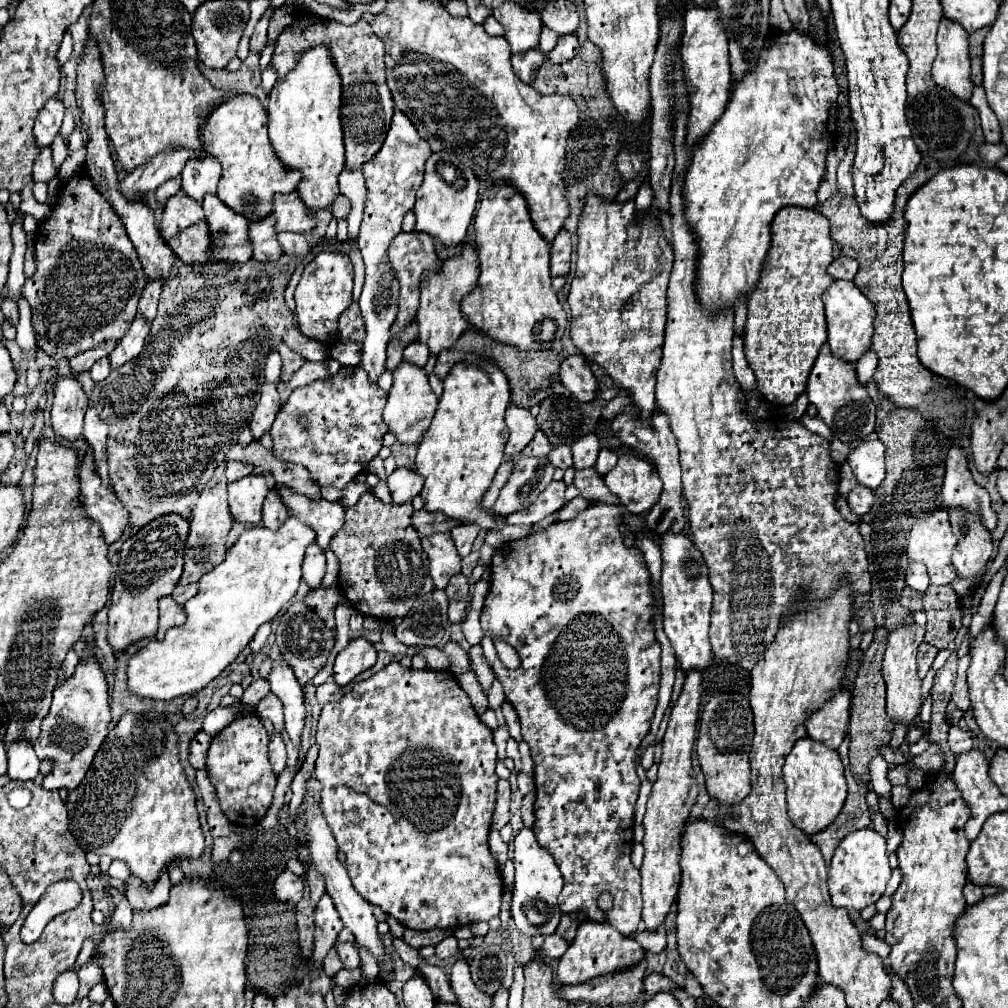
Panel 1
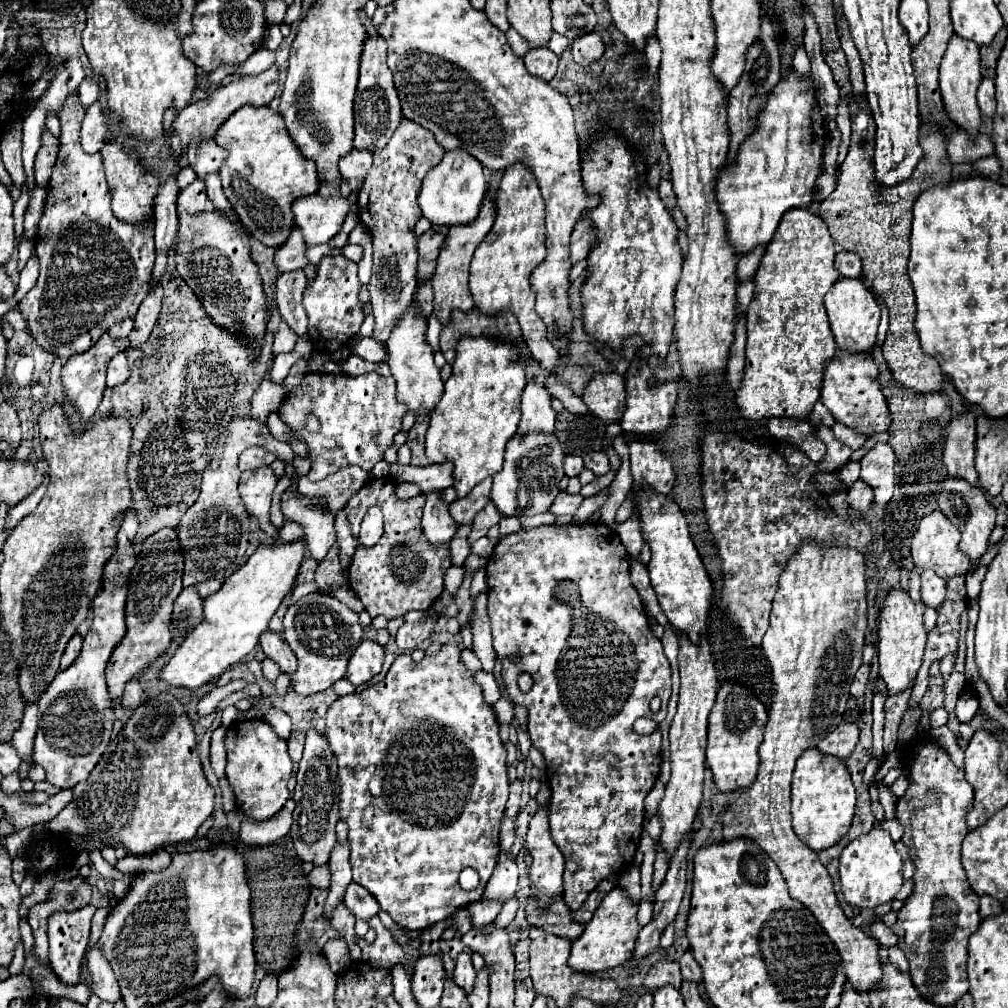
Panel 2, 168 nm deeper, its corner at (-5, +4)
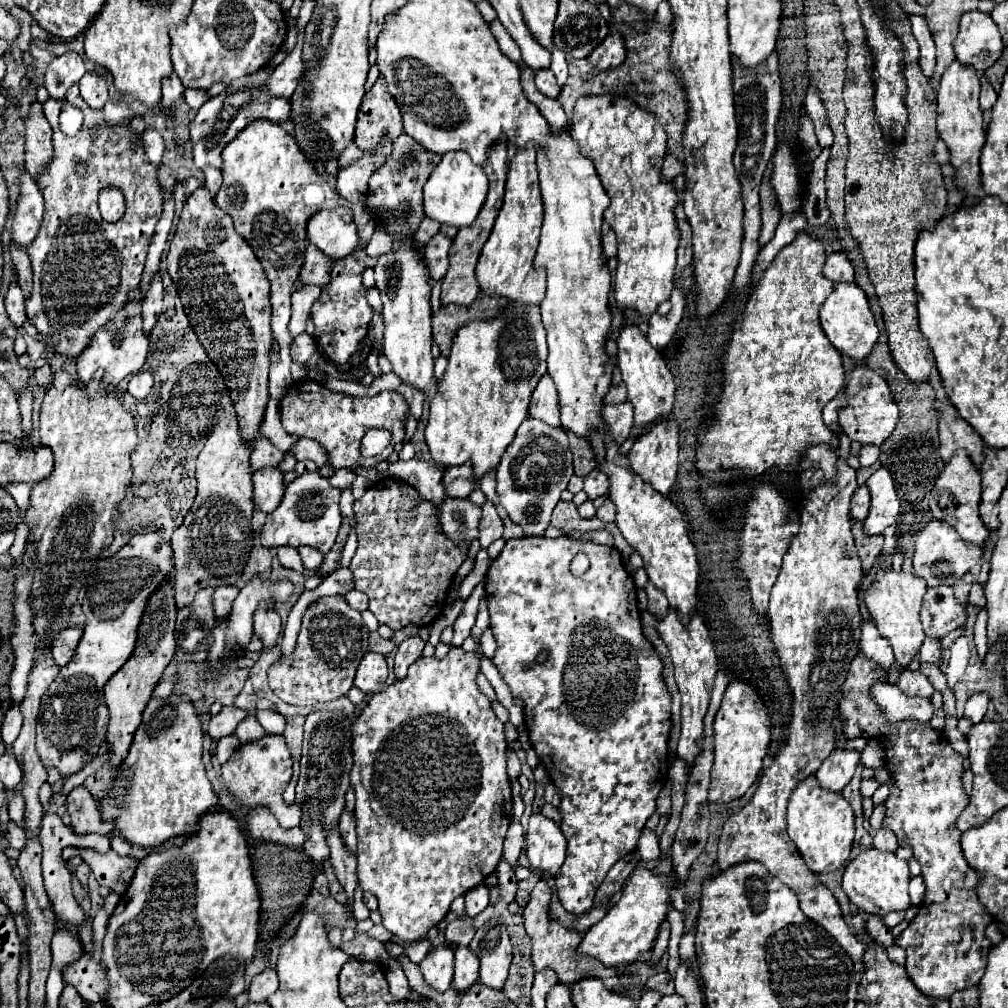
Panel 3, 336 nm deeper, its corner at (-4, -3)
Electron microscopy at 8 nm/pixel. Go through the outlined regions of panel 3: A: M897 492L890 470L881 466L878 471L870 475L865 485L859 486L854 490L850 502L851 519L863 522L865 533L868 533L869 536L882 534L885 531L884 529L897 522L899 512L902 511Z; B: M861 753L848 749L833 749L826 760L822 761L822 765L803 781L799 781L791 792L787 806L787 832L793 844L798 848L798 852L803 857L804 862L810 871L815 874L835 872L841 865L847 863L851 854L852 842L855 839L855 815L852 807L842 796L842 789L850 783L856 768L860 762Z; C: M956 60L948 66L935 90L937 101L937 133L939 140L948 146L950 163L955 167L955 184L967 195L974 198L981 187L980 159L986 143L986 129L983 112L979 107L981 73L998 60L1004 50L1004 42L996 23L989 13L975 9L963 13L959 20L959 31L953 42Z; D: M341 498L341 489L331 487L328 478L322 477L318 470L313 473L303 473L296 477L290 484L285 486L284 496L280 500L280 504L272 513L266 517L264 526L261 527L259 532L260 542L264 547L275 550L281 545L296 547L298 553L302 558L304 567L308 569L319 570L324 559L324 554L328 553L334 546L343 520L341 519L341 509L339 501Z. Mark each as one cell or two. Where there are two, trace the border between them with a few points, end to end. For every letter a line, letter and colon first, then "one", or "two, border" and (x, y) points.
A: two, border (865, 484), (869, 490), (870, 503), (869, 510), (863, 521)
B: two, border (815, 774), (815, 779), (822, 787), (841, 792)
C: two, border (956, 60), (969, 65), (980, 73)
D: two, border (296, 547), (306, 544), (317, 548), (323, 554)

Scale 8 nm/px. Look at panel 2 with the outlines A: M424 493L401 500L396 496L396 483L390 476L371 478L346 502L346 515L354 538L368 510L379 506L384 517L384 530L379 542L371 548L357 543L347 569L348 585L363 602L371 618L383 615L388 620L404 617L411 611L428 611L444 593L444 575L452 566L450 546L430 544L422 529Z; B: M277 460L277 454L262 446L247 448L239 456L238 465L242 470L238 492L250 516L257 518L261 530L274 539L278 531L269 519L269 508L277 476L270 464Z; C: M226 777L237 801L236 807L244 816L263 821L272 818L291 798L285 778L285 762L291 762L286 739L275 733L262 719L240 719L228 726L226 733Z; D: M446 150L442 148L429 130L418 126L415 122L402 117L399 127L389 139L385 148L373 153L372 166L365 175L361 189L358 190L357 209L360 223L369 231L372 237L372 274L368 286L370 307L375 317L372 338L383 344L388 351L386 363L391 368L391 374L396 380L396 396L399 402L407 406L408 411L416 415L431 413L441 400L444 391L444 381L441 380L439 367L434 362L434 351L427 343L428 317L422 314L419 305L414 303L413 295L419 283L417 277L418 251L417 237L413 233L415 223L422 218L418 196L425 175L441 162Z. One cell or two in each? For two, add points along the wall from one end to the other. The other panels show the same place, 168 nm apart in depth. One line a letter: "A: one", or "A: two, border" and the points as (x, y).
A: one
B: two, border (269, 466), (265, 465), (242, 471)
C: one
D: two, border (413, 303), (396, 319), (385, 345)

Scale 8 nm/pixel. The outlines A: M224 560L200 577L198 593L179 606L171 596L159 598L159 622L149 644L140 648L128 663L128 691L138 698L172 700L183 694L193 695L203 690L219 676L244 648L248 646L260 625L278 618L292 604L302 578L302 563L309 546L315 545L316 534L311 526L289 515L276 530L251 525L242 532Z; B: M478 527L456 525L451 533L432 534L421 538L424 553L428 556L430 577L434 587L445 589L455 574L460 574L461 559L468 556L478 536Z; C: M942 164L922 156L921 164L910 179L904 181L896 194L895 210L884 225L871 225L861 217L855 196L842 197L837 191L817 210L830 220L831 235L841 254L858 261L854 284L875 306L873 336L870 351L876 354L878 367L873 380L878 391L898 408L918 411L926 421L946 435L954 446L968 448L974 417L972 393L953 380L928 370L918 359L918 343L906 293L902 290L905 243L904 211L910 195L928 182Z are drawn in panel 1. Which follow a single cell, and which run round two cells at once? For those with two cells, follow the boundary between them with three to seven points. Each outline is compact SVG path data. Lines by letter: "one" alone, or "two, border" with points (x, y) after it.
A: two, border (183, 606), (185, 621), (172, 626), (163, 638), (153, 639)
B: two, border (451, 533), (454, 547), (461, 558)
C: one

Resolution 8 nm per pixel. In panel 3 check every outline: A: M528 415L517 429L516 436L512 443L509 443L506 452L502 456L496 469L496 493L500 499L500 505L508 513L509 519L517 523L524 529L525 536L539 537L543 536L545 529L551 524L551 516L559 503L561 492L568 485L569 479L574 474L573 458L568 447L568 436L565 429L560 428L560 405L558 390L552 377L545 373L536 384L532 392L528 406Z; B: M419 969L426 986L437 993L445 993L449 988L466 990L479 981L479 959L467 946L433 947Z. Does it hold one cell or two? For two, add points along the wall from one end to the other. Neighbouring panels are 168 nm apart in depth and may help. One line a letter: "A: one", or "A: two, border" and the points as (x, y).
A: two, border (529, 416), (544, 421), (559, 428)
B: two, border (453, 948), (454, 968), (450, 983), (451, 987)

